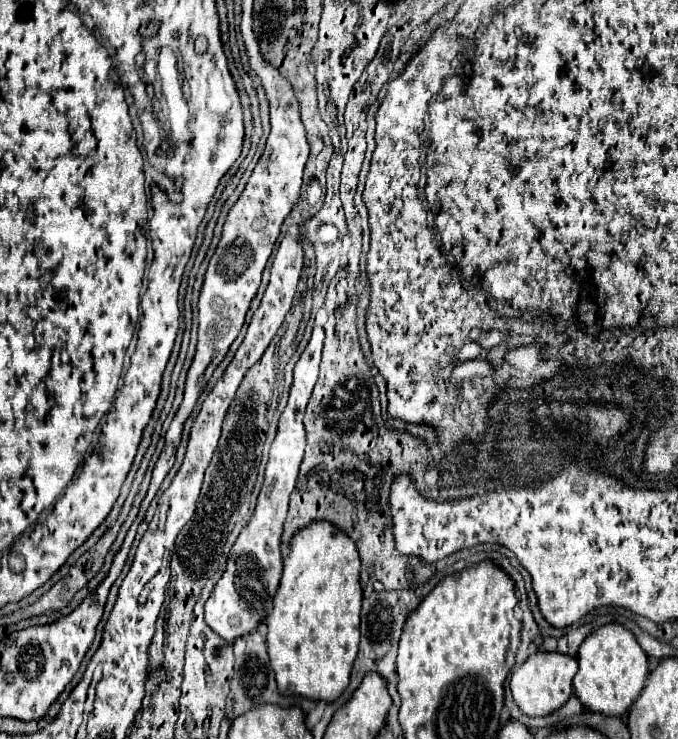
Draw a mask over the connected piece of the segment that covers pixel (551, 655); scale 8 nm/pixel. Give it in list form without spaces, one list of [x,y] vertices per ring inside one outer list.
[[[536,652],[528,656],[528,660],[512,672],[510,690],[514,702],[520,706],[524,714],[546,716],[566,704],[566,700],[572,694],[572,680],[576,672],[578,672],[578,662],[572,656],[560,652]]]

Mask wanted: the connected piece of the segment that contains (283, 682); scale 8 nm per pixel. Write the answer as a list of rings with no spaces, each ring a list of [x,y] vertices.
[[[310,522],[306,530],[298,530],[298,534],[294,534],[294,538],[290,540],[280,586],[272,602],[272,612],[266,618],[268,656],[276,674],[278,690],[282,694],[298,694],[310,700],[324,702],[334,702],[340,698],[350,682],[352,662],[358,654],[360,604],[360,556],[354,540],[348,534],[342,534],[342,530],[334,530],[330,522]]]

